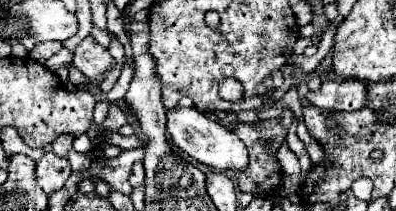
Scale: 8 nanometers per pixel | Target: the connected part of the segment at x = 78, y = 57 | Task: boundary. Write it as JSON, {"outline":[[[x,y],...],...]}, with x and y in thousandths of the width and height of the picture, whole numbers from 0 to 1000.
{"outline":[[[215,175],[184,251],[184,318],[194,318],[225,374],[260,365],[285,308],[290,308],[290,280],[275,261],[265,223],[240,204],[235,175]]]}

